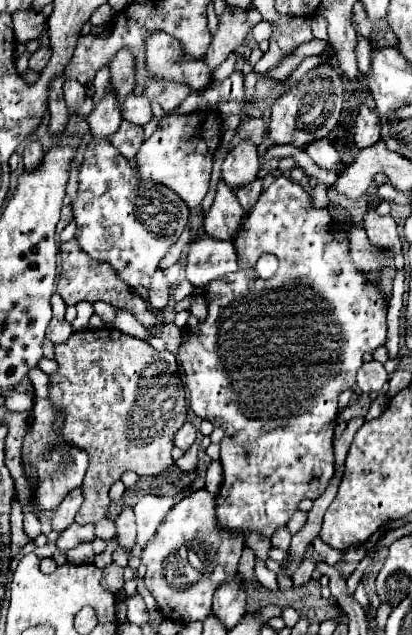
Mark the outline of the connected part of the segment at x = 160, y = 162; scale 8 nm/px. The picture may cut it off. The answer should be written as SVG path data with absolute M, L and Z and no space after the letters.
M169 111L157 125L151 139L143 143L137 153L137 171L143 179L151 179L173 189L191 209L199 207L211 177L213 155L221 143L221 119L213 111L195 111L179 115Z

